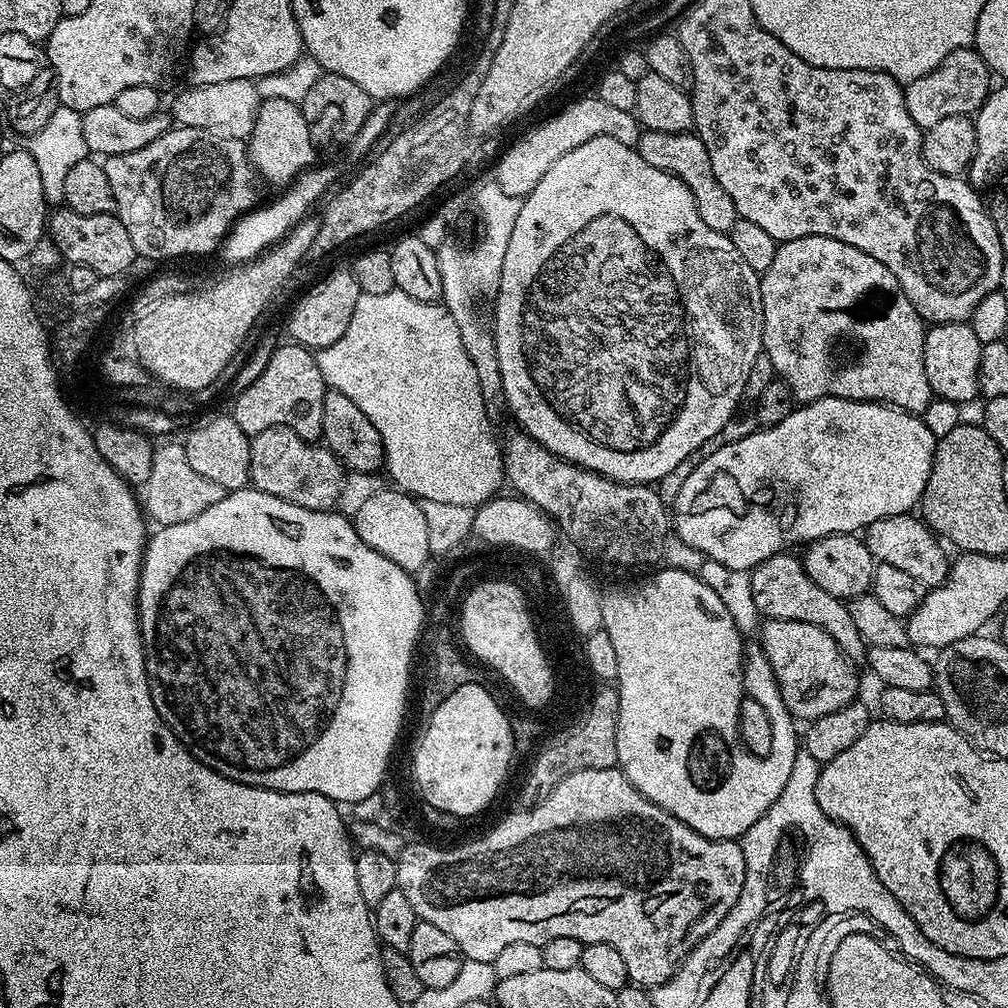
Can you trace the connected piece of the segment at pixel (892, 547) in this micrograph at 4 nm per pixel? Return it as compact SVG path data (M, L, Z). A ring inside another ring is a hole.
M919 515L878 518L878 522L863 529L862 539L876 564L895 566L897 570L903 570L905 574L918 578L925 590L937 588L948 577L950 556L944 553L945 545Z

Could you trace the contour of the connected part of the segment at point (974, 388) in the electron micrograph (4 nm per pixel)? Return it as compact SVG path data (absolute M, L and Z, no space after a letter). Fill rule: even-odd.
M971 323L934 324L924 333L924 365L926 382L930 382L933 397L964 404L980 396L980 359L982 345Z

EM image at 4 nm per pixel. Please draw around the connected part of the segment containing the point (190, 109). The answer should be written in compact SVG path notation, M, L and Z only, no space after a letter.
M234 78L230 82L214 82L188 86L172 100L170 115L181 128L206 130L226 138L247 141L254 130L254 122L260 113L262 101L255 83L242 78Z

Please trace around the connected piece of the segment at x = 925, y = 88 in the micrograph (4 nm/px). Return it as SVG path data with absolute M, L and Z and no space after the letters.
M975 47L959 48L948 55L930 74L922 74L922 78L907 81L904 105L912 121L922 130L927 130L937 122L942 122L942 118L975 113L988 97L993 84L993 73L989 72L986 62L977 54Z

